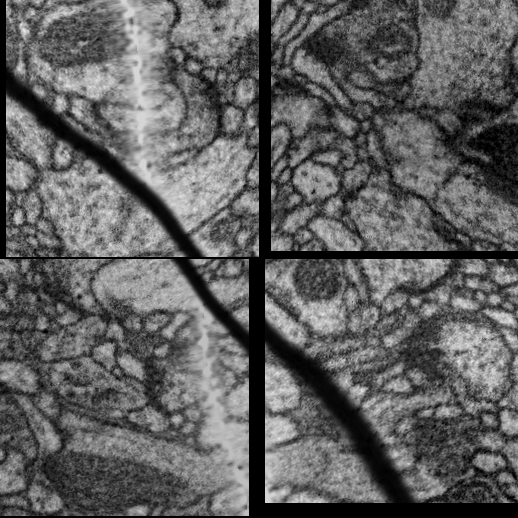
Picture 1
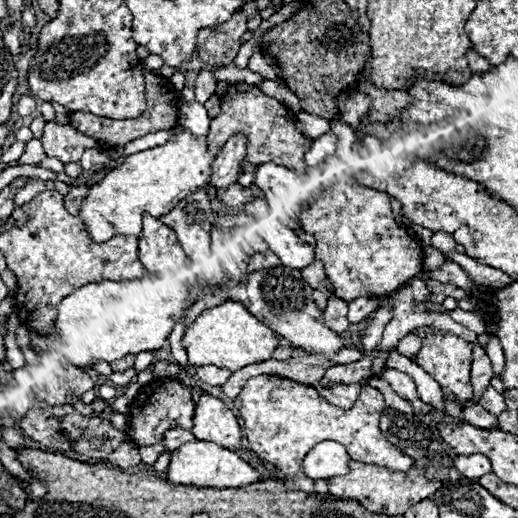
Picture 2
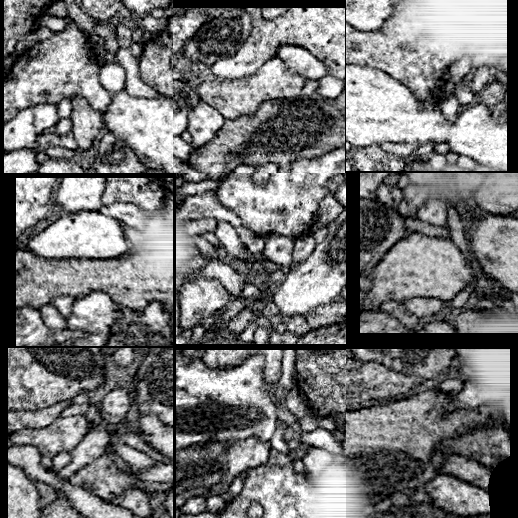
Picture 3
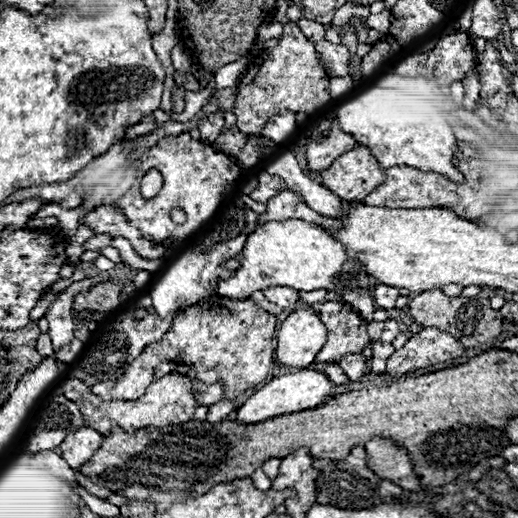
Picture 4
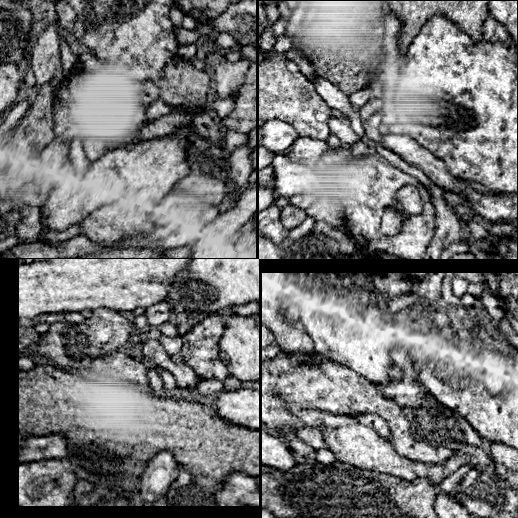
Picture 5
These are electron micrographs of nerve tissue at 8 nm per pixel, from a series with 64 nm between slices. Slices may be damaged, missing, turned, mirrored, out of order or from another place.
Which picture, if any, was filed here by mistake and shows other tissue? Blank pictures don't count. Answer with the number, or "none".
none

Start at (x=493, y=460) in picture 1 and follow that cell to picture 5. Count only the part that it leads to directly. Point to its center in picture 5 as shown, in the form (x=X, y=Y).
(x=501, y=454)

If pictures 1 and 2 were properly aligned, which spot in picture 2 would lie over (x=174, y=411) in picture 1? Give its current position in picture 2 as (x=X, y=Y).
(x=144, y=449)

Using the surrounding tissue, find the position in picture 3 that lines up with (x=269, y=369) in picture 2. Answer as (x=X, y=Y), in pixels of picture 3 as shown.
(x=371, y=303)

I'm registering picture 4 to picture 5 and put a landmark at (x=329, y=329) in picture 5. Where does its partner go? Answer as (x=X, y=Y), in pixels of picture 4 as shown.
(x=201, y=274)

